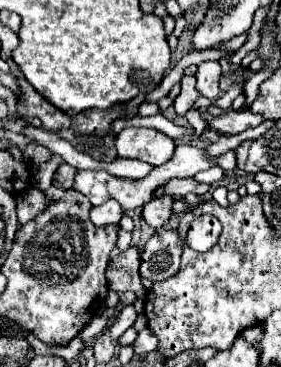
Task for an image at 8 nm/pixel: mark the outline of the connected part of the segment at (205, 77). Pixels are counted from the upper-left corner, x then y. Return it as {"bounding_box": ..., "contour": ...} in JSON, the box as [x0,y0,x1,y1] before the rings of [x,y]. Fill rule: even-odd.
{"bounding_box":[195,62,221,100],"contour":[[[203,62],[195,78],[197,78],[197,92],[209,100],[215,100],[219,94],[219,78],[221,78],[219,62]]]}

